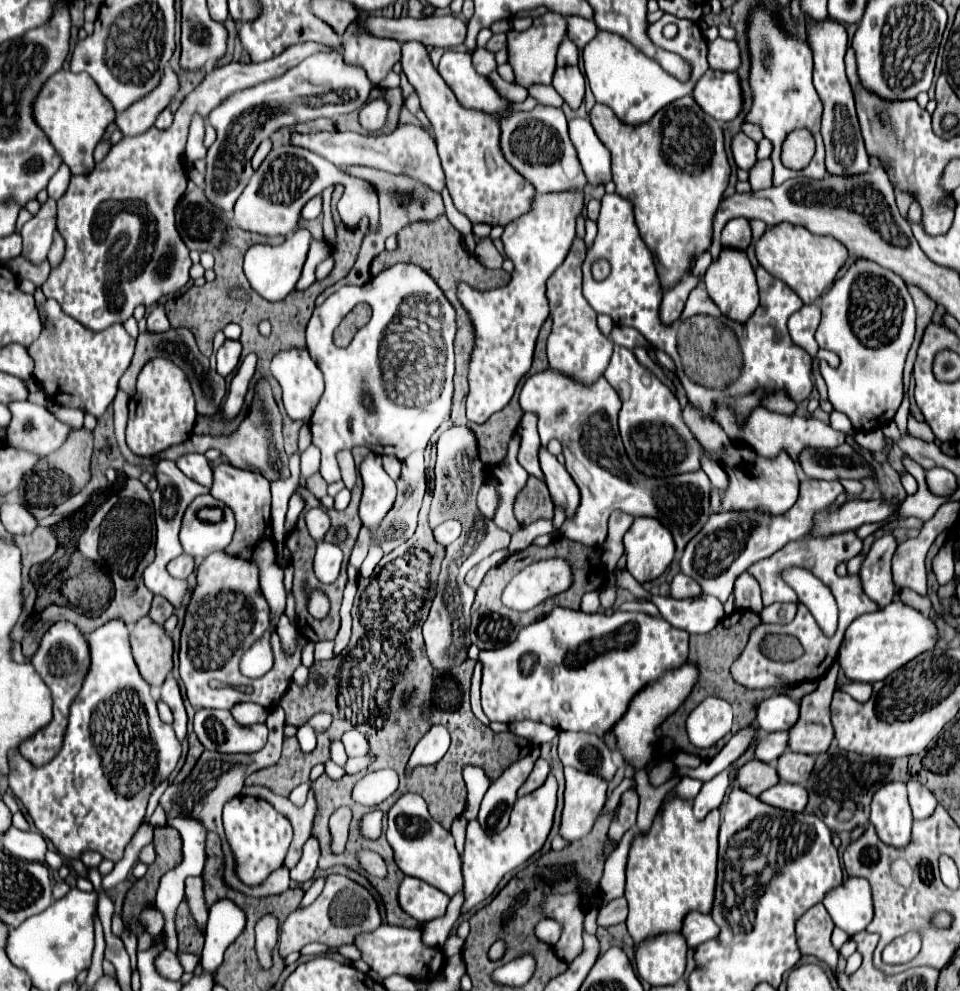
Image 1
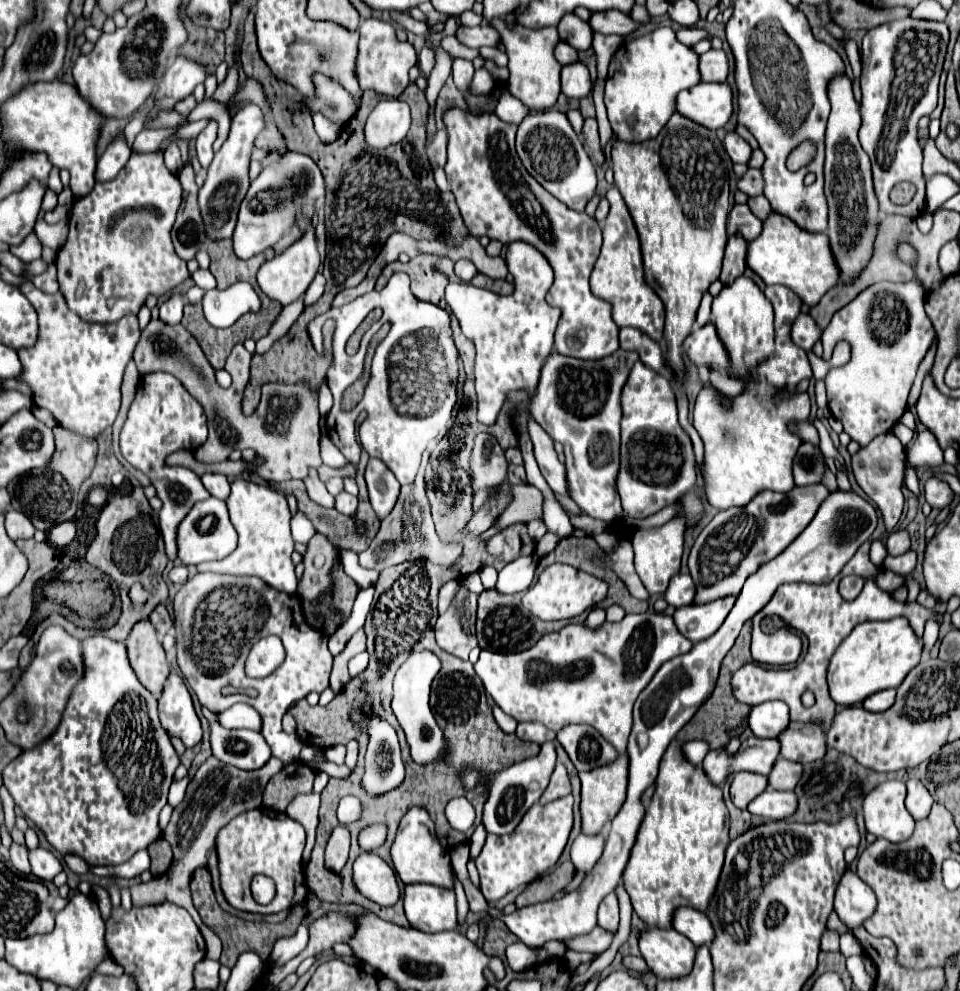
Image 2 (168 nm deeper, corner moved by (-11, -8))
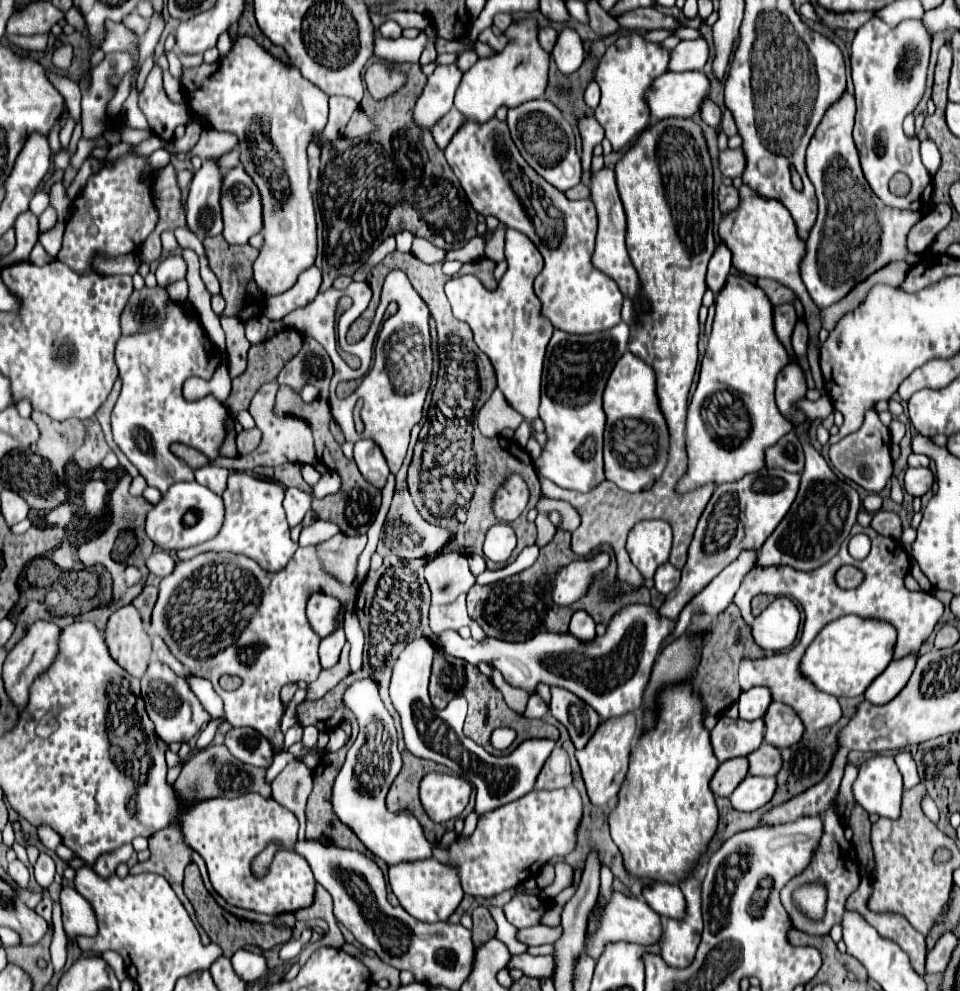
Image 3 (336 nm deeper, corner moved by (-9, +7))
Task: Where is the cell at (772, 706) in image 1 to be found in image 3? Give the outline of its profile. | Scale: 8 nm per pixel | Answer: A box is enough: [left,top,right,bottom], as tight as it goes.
[739,687,771,721]

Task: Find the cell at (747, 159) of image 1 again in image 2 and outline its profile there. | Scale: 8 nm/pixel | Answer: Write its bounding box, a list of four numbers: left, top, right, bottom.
[725,132,751,164]

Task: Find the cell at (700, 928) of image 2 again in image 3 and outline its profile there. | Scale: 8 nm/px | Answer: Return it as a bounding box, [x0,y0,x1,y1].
[643,883,683,917]

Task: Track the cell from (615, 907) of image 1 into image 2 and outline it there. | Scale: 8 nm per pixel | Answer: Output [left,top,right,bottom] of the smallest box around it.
[567,926,613,954]

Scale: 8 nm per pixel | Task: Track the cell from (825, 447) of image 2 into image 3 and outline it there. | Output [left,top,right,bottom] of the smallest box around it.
[773,303,797,363]

